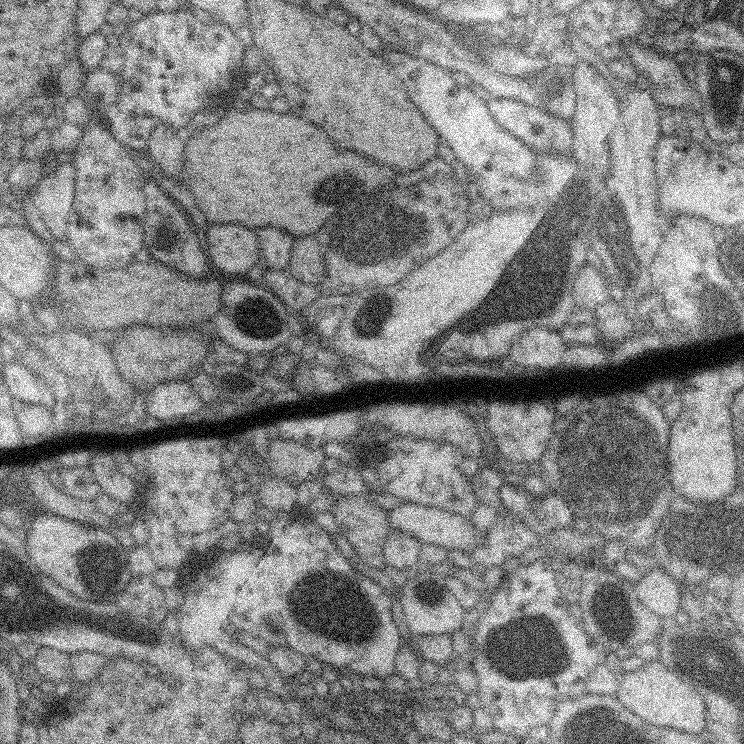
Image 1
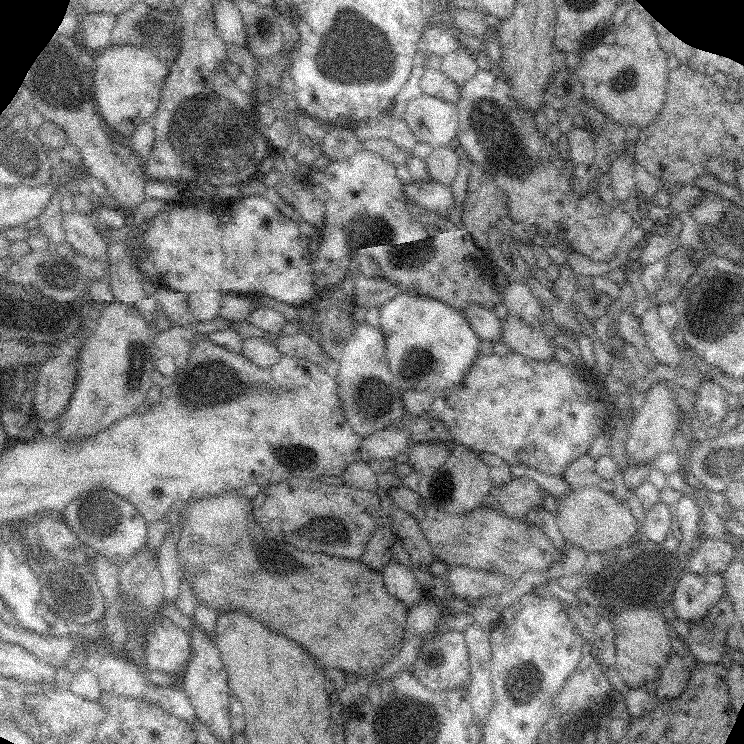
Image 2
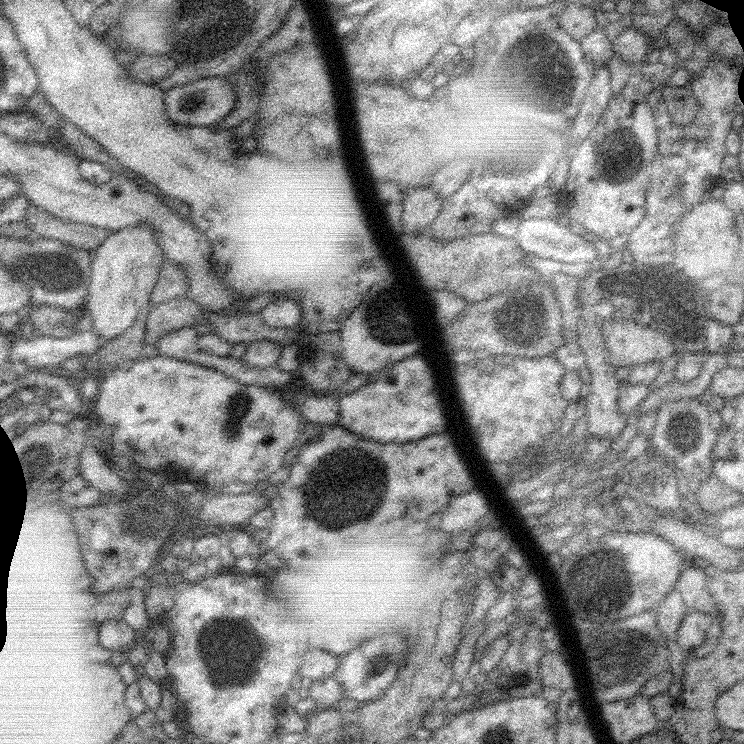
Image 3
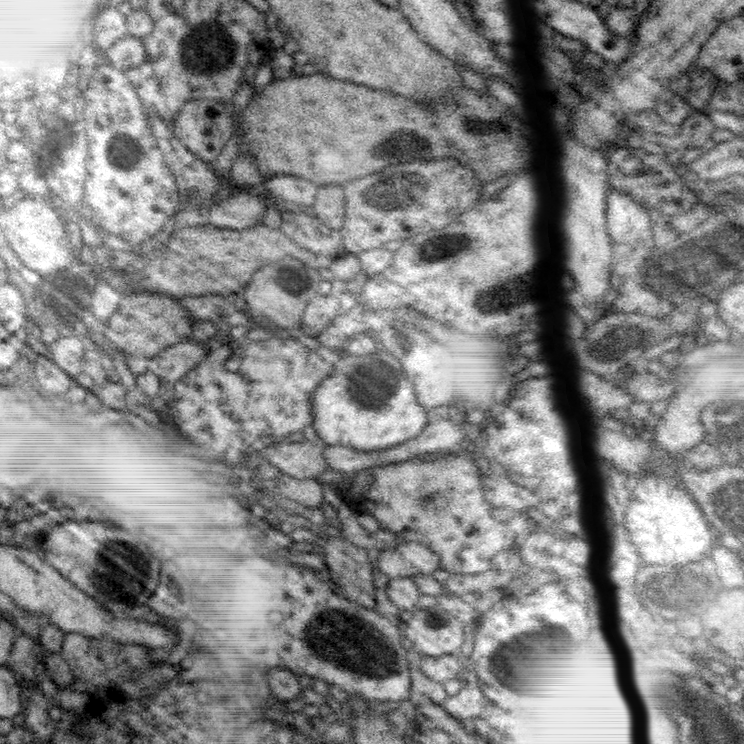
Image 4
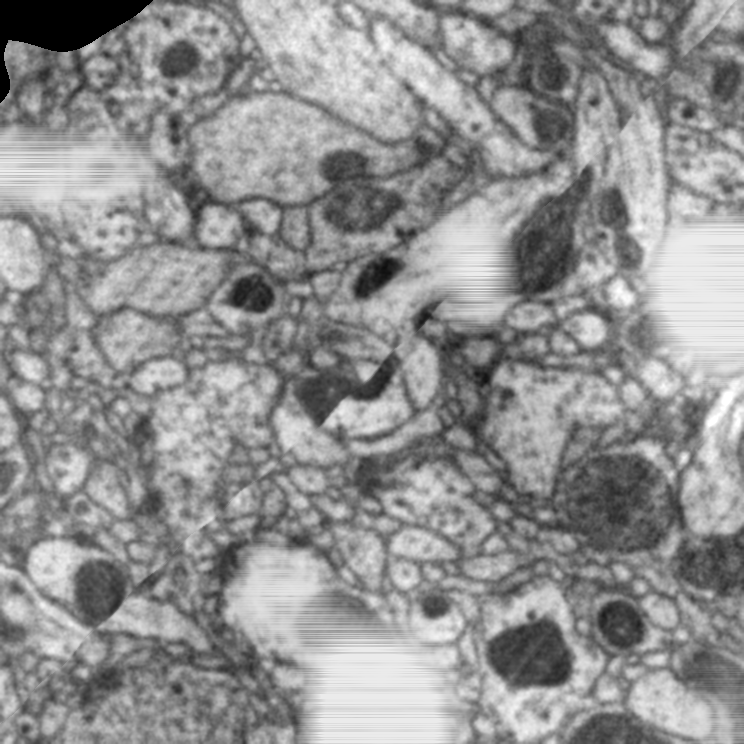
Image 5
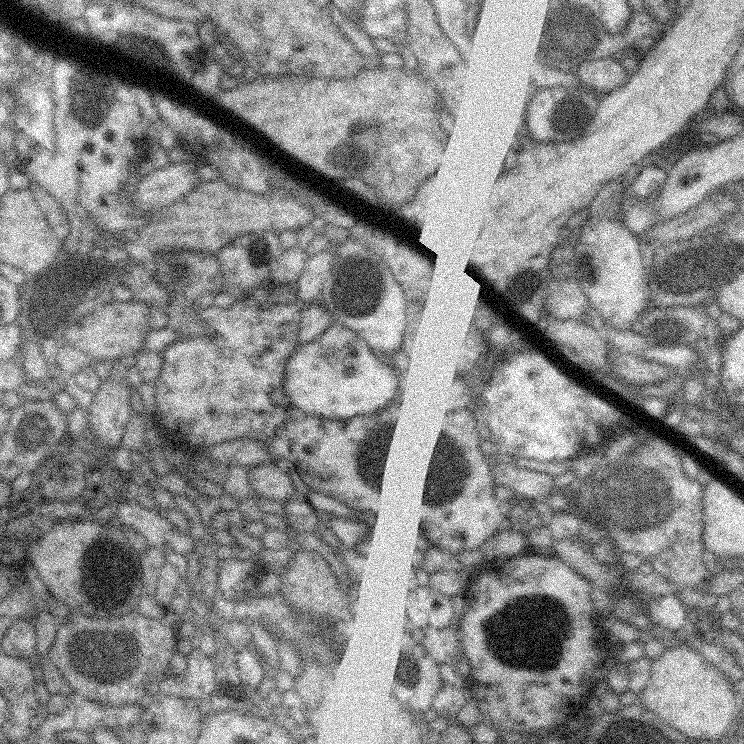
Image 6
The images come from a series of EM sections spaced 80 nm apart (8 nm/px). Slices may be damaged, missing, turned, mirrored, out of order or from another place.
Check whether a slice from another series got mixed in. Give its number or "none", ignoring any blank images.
none

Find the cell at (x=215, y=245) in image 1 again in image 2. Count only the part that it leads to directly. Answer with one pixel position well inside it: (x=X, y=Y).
(x=469, y=582)

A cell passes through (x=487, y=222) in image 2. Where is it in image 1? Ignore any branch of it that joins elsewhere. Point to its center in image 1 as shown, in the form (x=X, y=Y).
(x=366, y=527)

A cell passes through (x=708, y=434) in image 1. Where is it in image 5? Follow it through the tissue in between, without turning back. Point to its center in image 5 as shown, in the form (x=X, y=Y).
(x=716, y=501)

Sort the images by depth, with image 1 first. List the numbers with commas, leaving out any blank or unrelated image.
1, 5, 4, 2, 6, 3

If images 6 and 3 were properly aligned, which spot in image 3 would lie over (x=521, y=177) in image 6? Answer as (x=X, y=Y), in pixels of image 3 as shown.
(x=242, y=157)

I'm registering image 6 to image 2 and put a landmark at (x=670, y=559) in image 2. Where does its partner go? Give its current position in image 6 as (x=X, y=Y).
(x=36, y=329)

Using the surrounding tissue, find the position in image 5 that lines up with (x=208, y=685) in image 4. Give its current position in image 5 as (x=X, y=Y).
(x=213, y=671)

